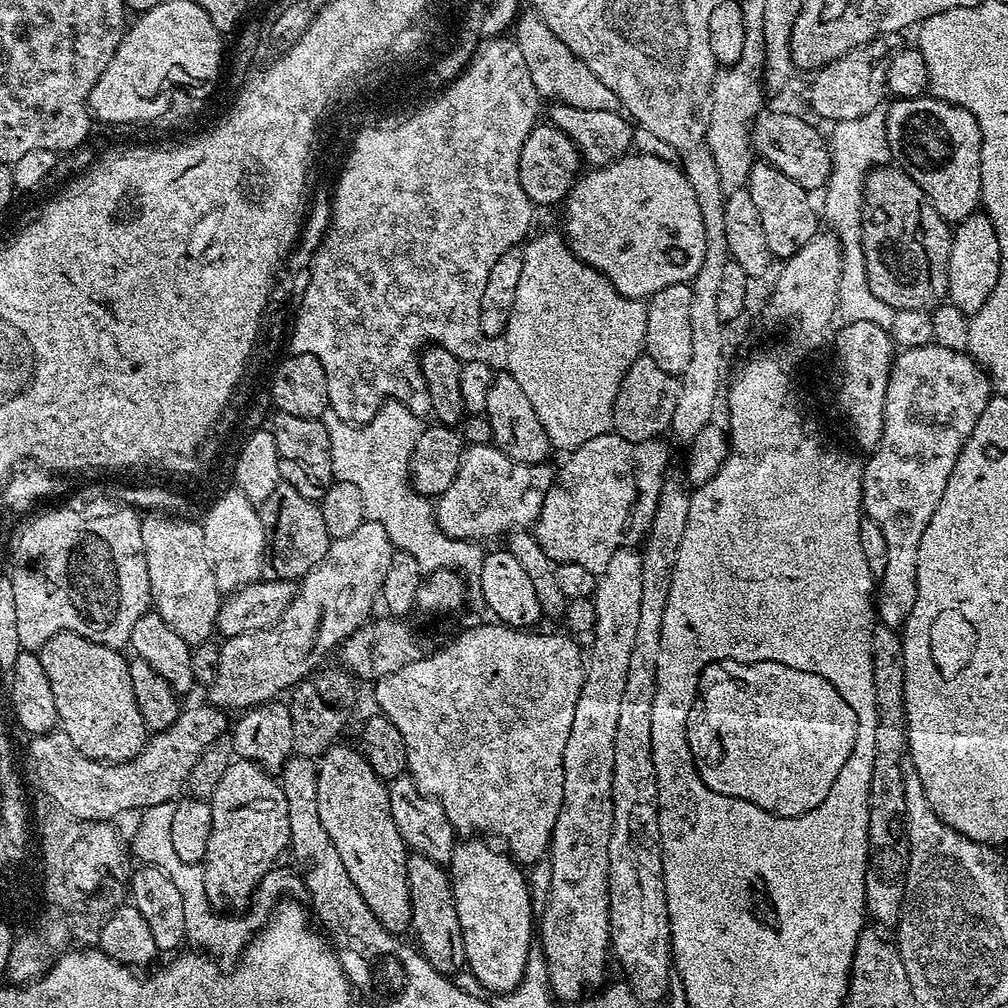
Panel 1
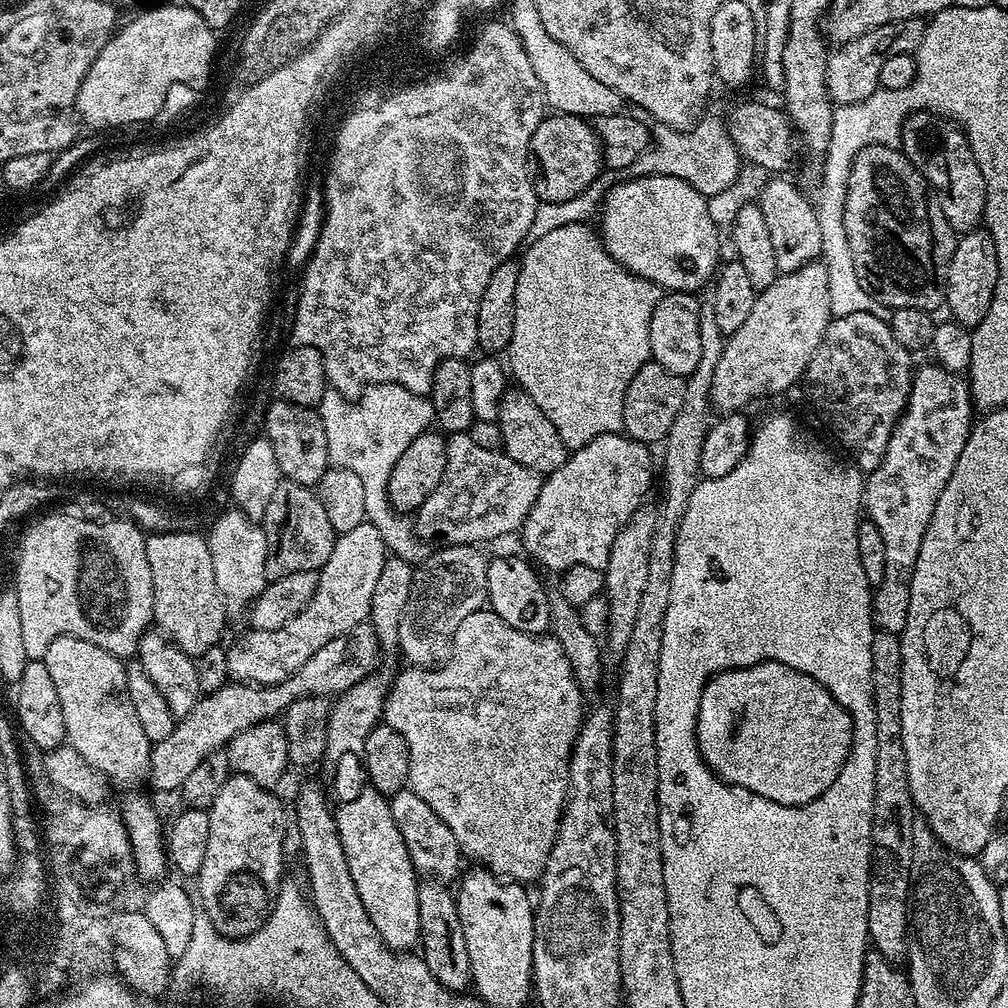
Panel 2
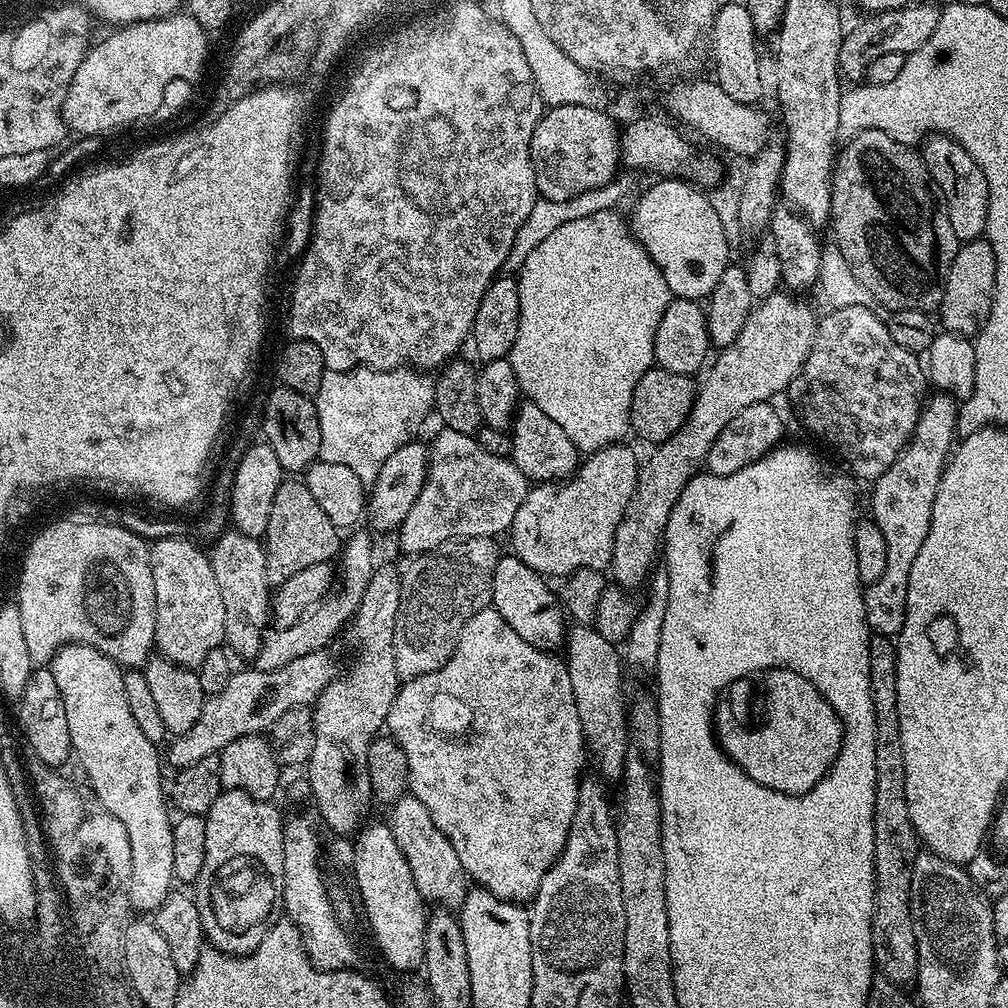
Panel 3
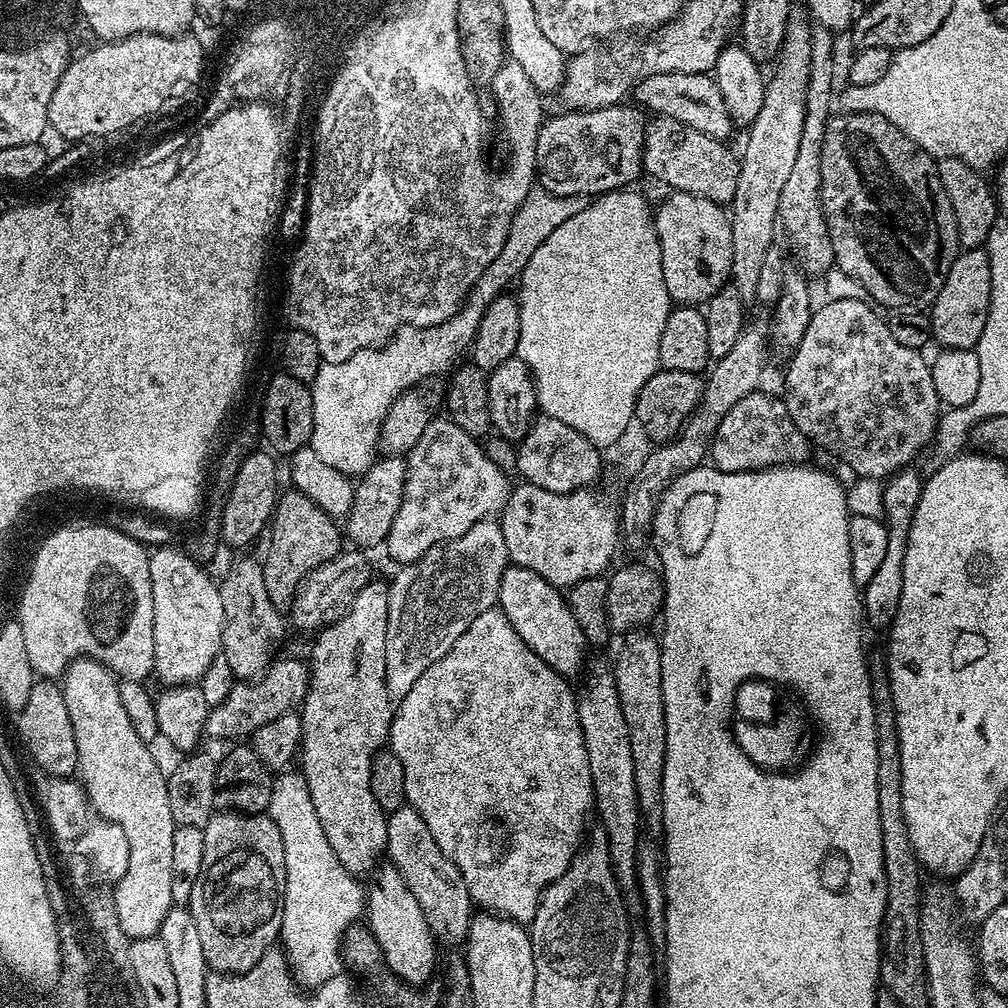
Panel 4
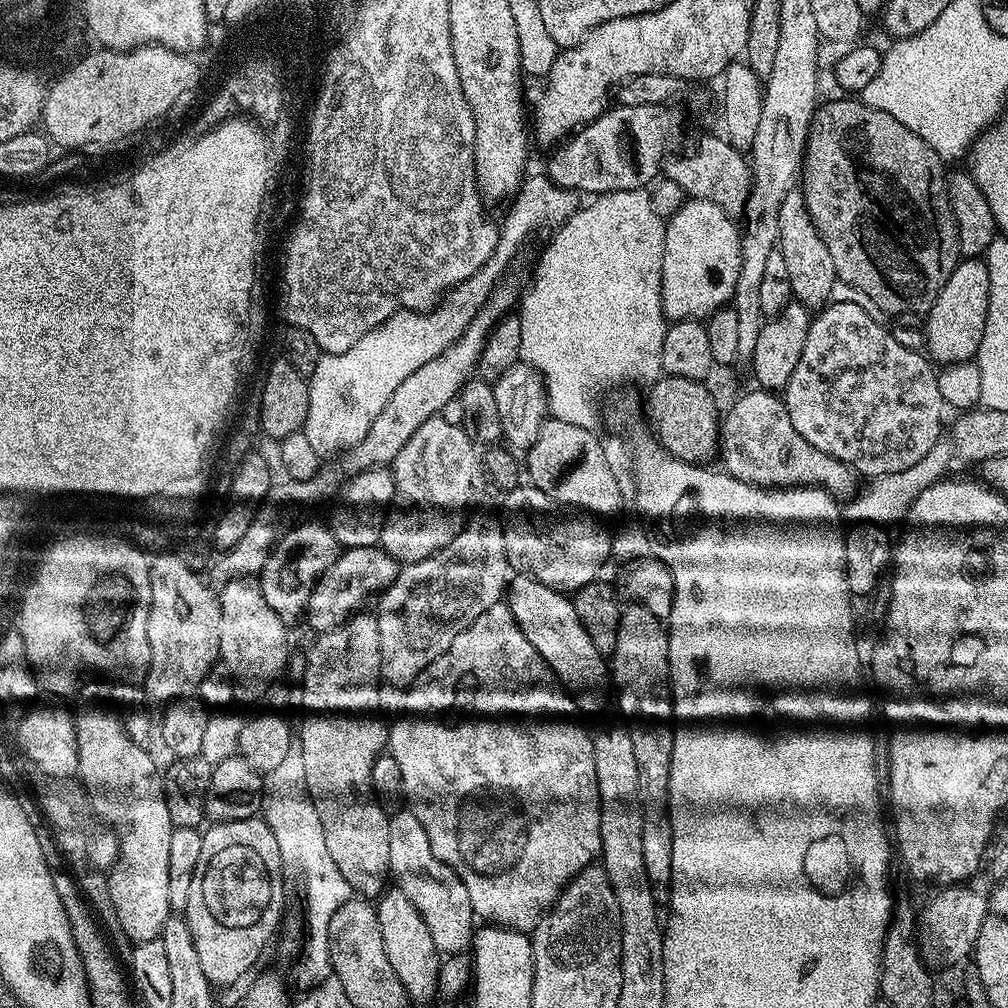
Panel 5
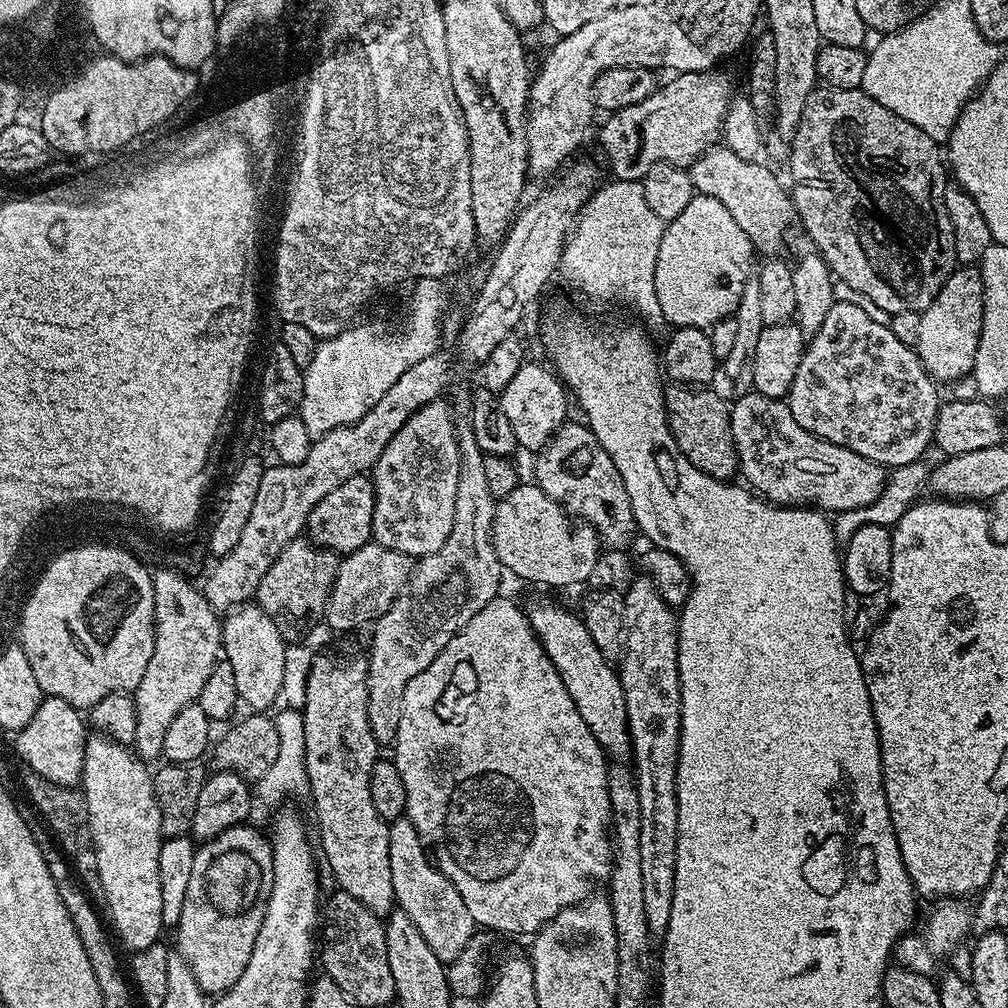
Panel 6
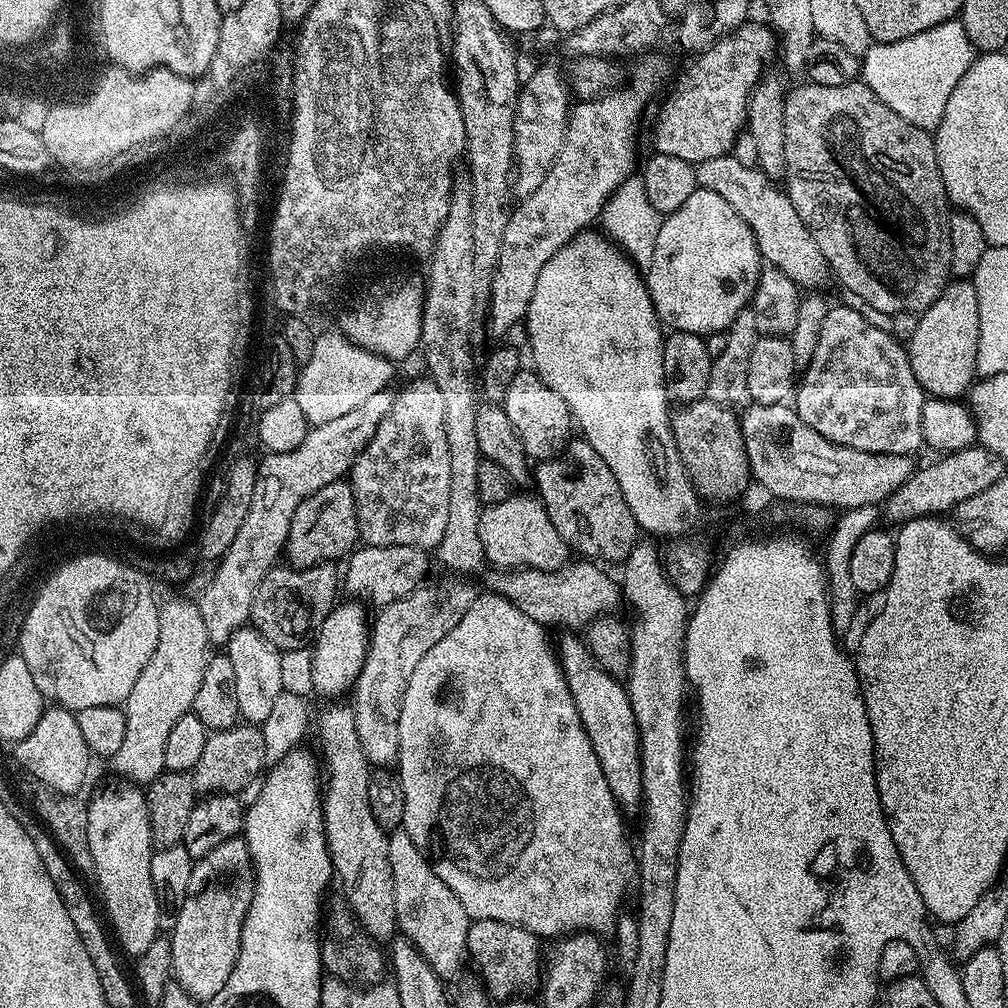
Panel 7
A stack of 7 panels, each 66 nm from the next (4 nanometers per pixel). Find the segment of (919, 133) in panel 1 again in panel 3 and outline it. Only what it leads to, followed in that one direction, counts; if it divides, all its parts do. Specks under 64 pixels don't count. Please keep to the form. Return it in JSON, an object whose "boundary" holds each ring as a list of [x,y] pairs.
{"boundary":[[[939,134],[929,135],[923,141],[922,155],[932,183],[947,207],[954,234],[962,242],[981,239],[985,235],[984,227],[988,217],[988,183],[986,174],[978,170],[978,162],[966,154],[957,140]]]}

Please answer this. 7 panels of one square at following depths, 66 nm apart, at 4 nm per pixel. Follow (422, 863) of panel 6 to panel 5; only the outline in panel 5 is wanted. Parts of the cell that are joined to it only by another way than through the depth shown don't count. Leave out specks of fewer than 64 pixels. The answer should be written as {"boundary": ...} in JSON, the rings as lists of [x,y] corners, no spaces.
{"boundary":[[[401,810],[391,813],[388,825],[390,826],[390,866],[388,867],[388,871],[391,879],[394,881],[395,887],[400,888],[402,894],[406,894],[406,898],[410,898],[410,902],[414,902],[414,907],[418,910],[418,914],[422,914],[422,922],[426,922],[426,927],[430,930],[431,937],[434,938],[434,946],[441,954],[463,953],[471,945],[474,935],[474,923],[472,924],[474,913],[470,906],[470,894],[466,894],[466,886],[462,886],[462,878],[458,878],[456,871],[449,864],[438,859],[434,854],[434,850],[430,850],[430,840],[426,838],[426,830],[422,830],[422,822],[418,822],[418,818],[413,812],[410,810]]]}

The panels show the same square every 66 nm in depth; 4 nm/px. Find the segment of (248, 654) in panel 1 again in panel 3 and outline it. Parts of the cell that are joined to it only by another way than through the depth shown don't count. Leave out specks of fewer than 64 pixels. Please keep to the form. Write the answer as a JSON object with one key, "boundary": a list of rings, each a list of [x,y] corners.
{"boundary":[[[356,530],[352,536],[343,541],[342,551],[339,553],[340,568],[338,564],[338,587],[329,592],[310,614],[305,615],[294,626],[285,628],[273,627],[265,631],[264,640],[260,643],[258,654],[254,657],[255,667],[266,670],[278,670],[286,662],[294,662],[294,658],[303,658],[305,654],[323,652],[328,643],[336,634],[351,621],[352,615],[358,610],[358,602],[362,602],[362,594],[366,594],[366,582],[370,582],[370,574],[374,567],[372,560],[372,540],[366,533]]]}

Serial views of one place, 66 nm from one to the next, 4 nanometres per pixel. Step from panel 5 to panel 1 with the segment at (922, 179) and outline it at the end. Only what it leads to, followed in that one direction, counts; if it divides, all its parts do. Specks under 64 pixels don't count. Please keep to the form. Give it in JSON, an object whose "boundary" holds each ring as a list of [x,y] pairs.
{"boundary":[[[876,166],[864,177],[864,219],[862,221],[862,250],[866,262],[866,278],[873,294],[886,306],[902,310],[935,310],[948,300],[948,263],[952,249],[949,221],[934,210],[928,196],[899,166]]]}

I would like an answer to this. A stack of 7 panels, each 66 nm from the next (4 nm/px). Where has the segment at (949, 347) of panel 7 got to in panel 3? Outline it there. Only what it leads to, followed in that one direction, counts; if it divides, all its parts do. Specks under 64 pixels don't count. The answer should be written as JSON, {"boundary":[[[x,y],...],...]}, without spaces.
{"boundary":[[[987,239],[961,243],[958,254],[954,254],[954,262],[950,266],[948,276],[944,280],[944,293],[940,299],[938,320],[943,331],[969,338],[975,337],[976,333],[982,330],[986,318],[990,318],[995,289],[994,250],[988,245]]]}

